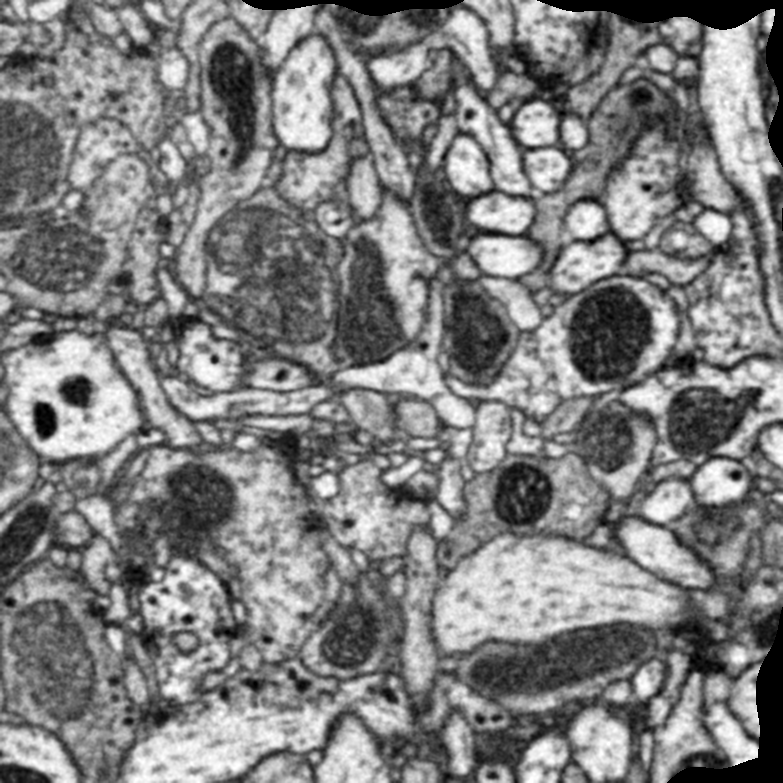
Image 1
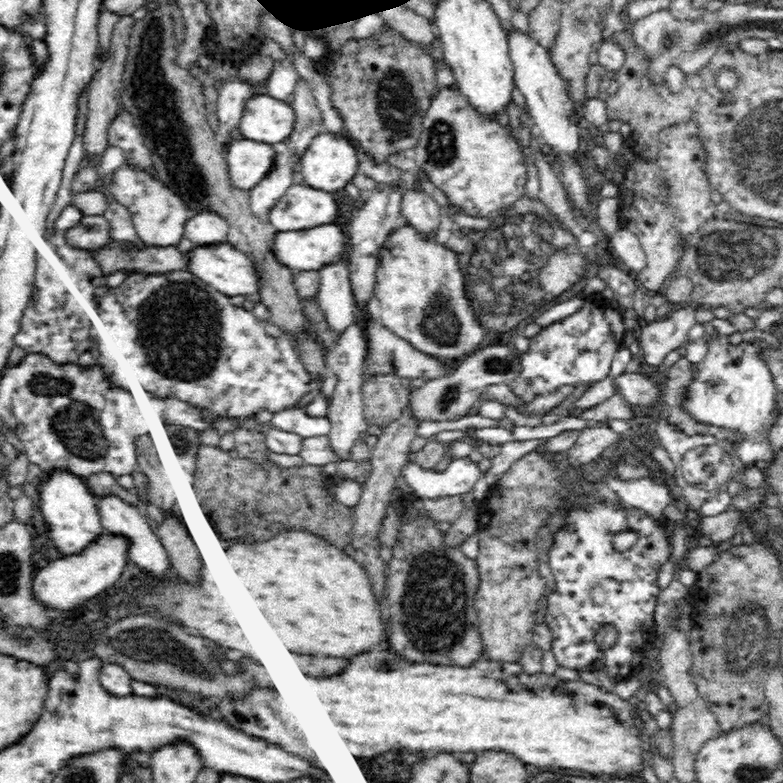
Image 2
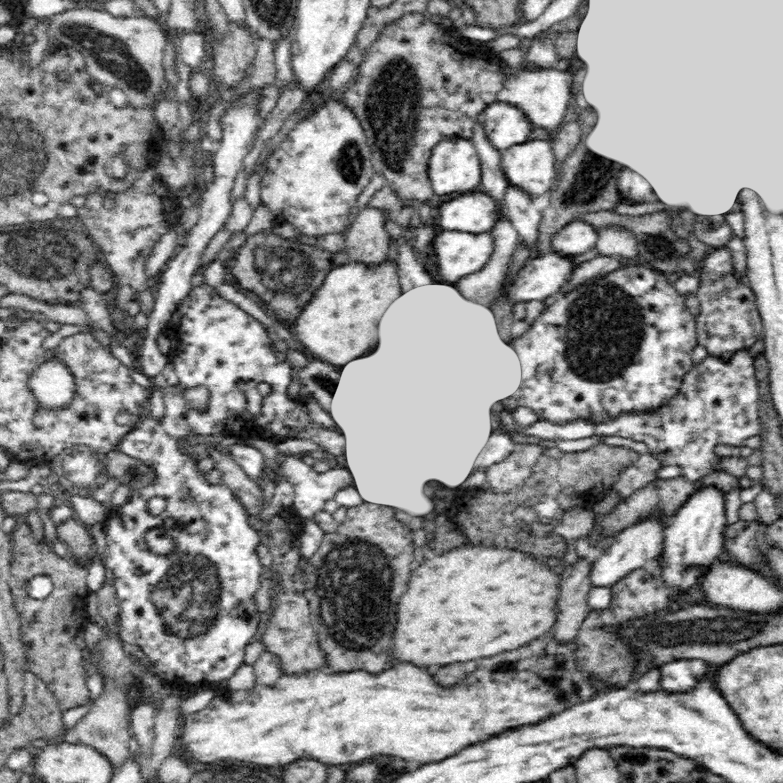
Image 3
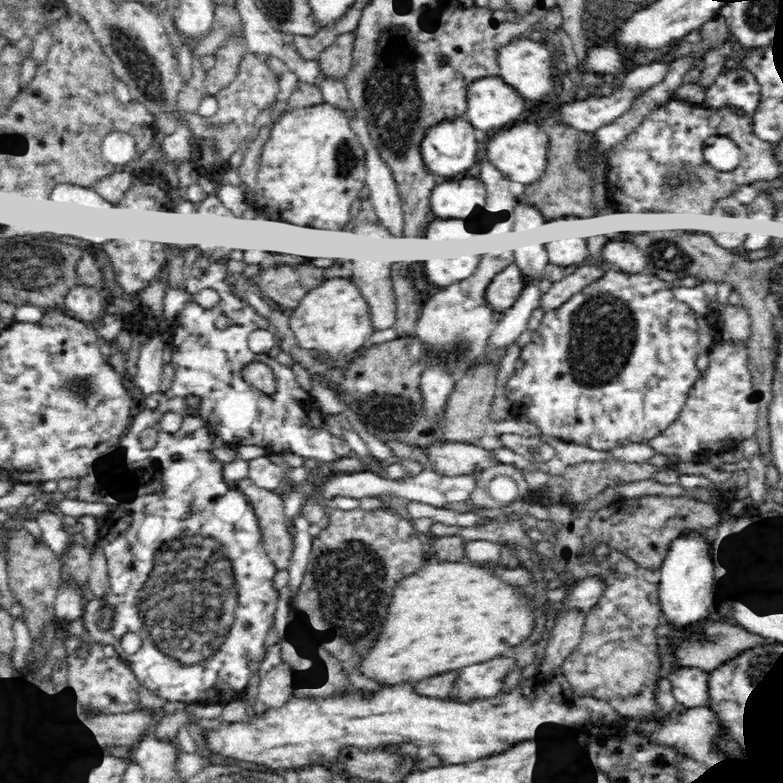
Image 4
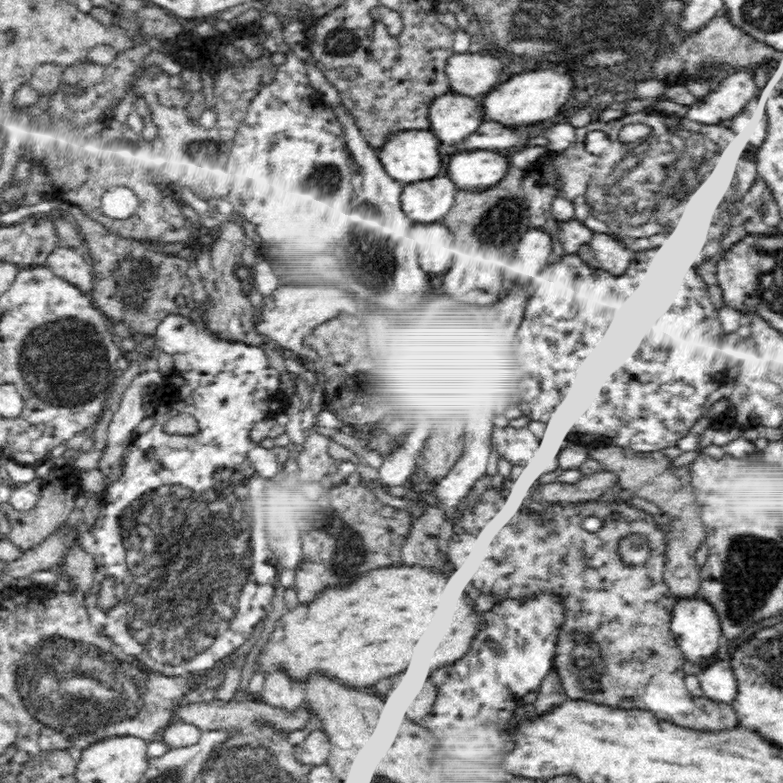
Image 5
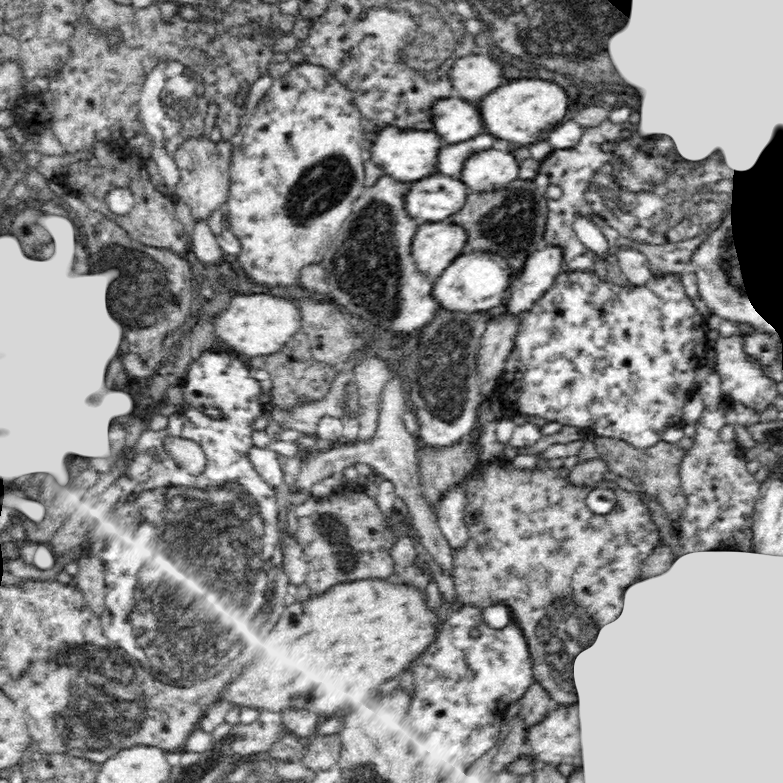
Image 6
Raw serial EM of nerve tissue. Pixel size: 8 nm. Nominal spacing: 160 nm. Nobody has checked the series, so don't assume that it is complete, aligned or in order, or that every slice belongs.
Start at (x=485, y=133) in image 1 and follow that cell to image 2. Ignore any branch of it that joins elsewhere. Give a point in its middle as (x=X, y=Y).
(x=263, y=197)

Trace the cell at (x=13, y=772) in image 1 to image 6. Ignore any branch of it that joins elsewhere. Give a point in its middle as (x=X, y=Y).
(x=133, y=779)

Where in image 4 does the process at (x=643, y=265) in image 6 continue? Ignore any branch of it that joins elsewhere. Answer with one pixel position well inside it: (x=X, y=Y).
(x=628, y=258)

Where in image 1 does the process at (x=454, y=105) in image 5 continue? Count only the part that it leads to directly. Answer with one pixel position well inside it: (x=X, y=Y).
(x=535, y=125)

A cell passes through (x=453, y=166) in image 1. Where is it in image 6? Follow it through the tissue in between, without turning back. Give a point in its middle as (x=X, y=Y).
(x=408, y=155)

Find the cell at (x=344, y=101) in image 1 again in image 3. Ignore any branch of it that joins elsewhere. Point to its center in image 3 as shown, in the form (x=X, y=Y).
(x=314, y=179)

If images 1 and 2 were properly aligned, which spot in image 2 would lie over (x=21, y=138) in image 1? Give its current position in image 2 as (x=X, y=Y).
(x=768, y=133)

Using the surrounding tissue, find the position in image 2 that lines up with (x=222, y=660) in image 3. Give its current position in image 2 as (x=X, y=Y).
(x=568, y=655)

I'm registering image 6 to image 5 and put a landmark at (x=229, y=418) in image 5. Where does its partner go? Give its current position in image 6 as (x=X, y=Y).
(x=227, y=424)

